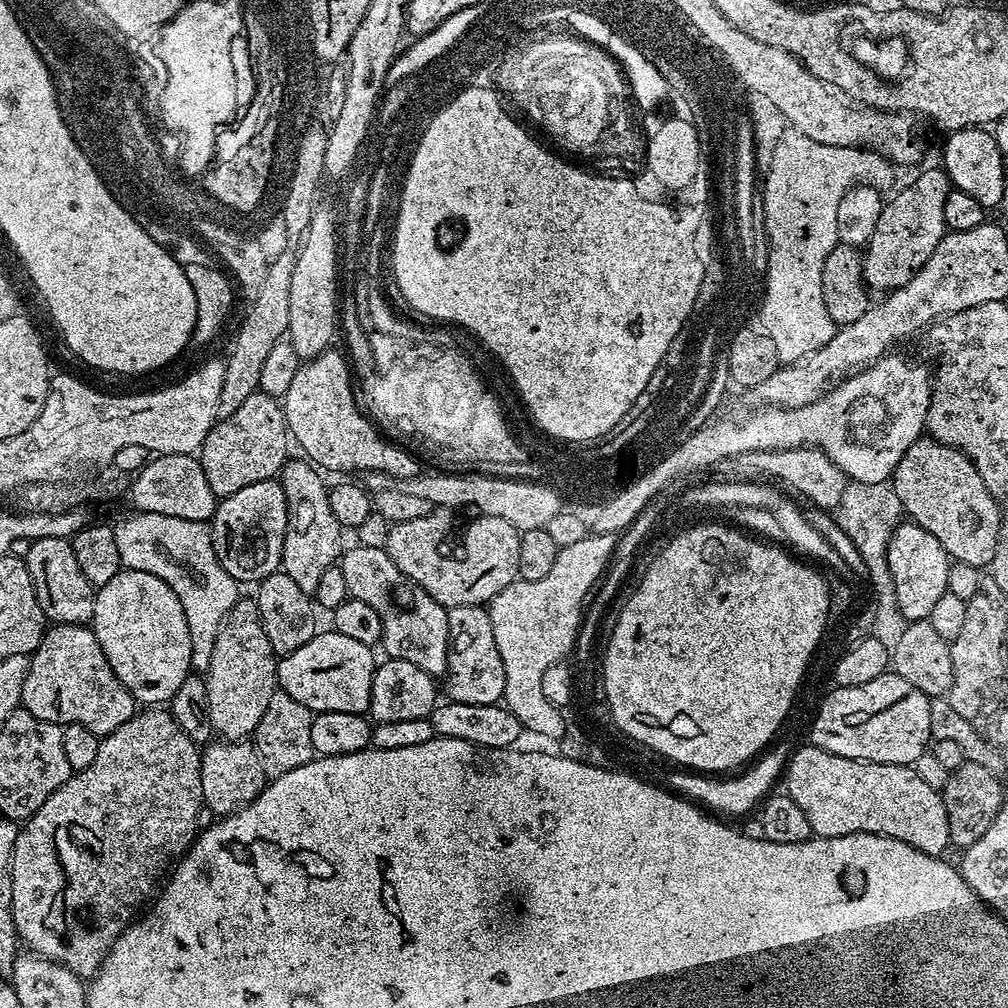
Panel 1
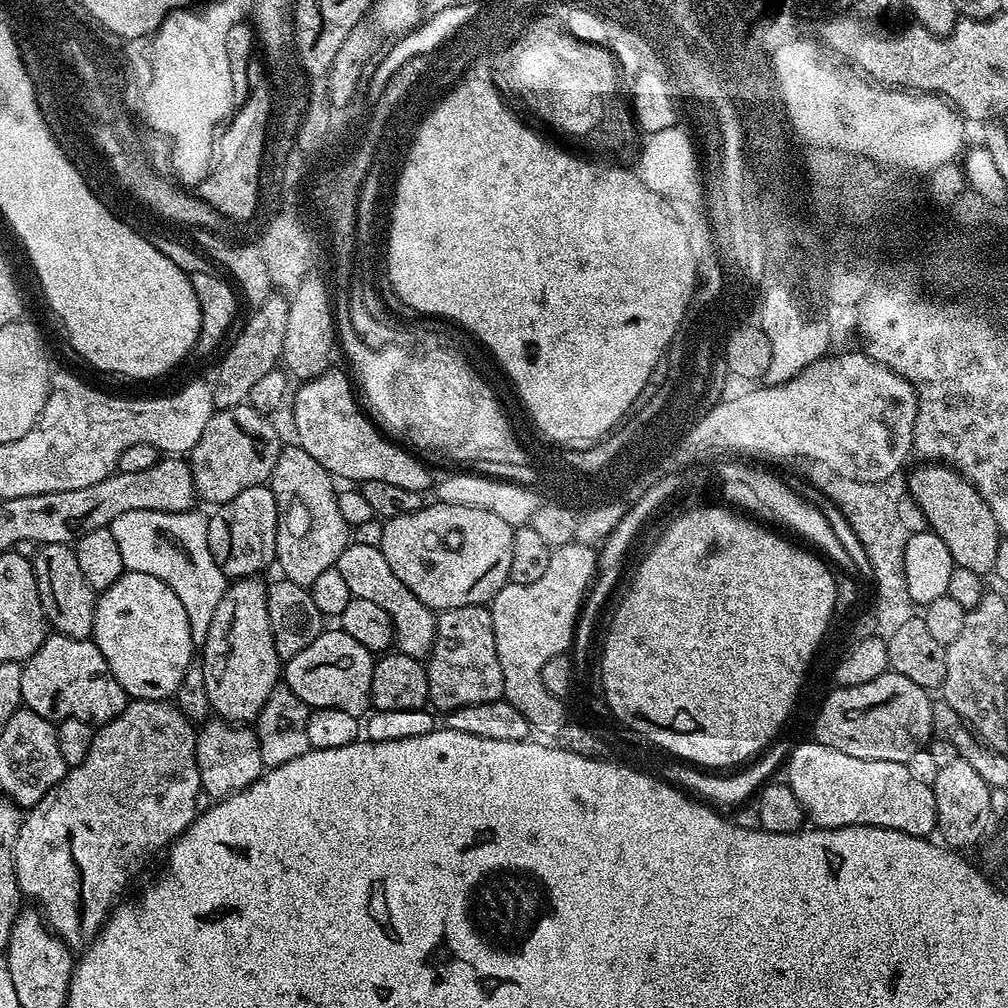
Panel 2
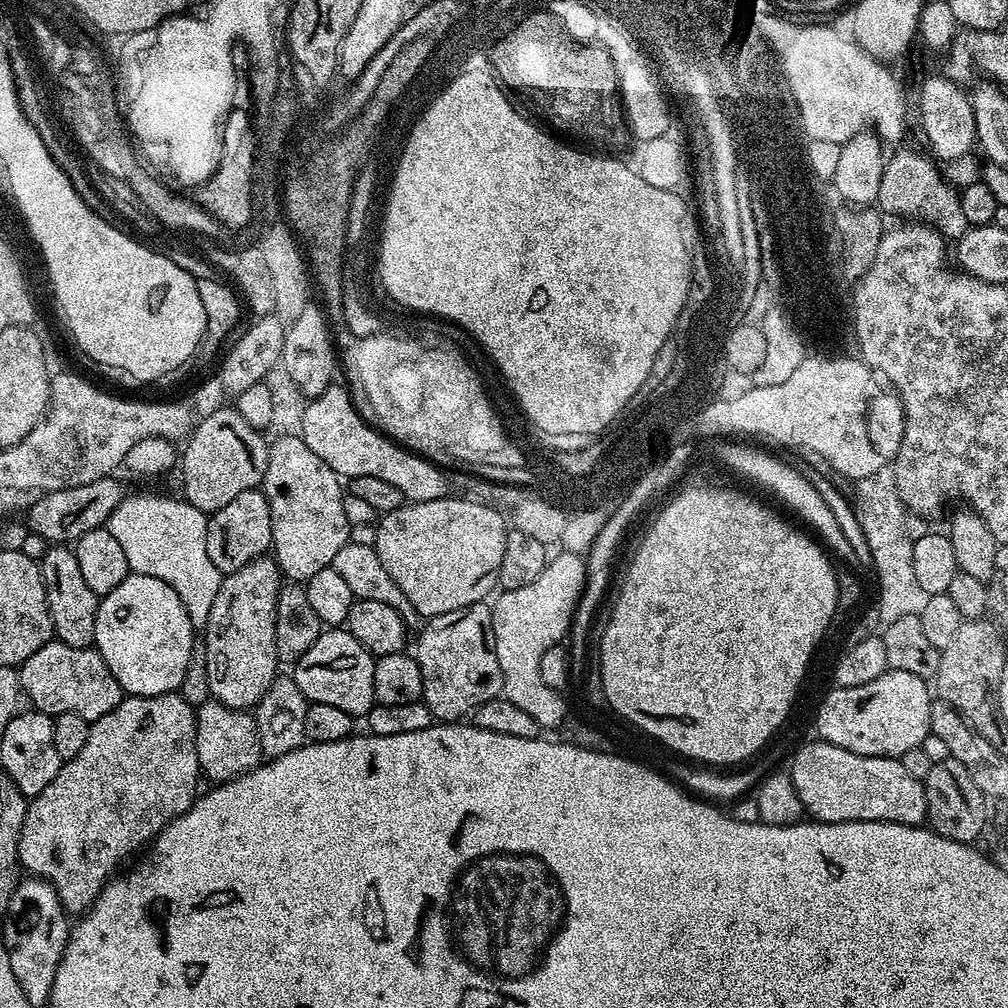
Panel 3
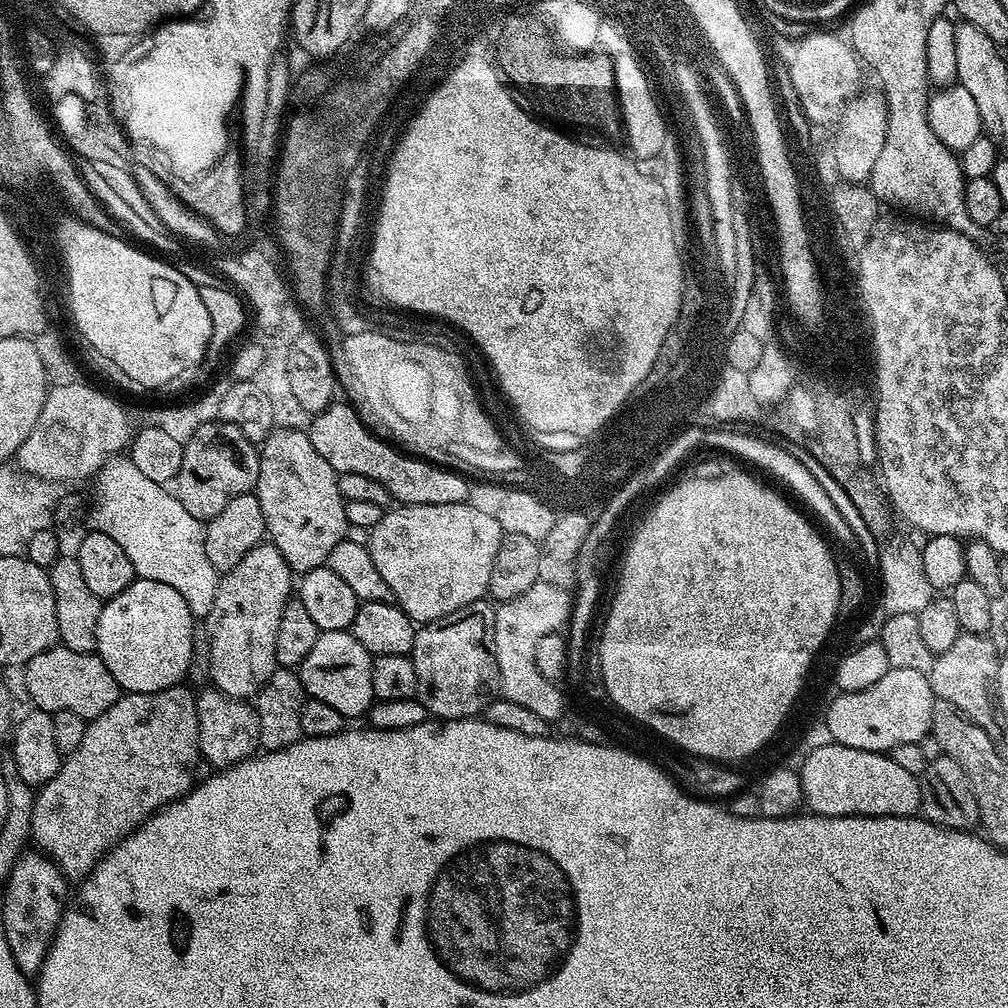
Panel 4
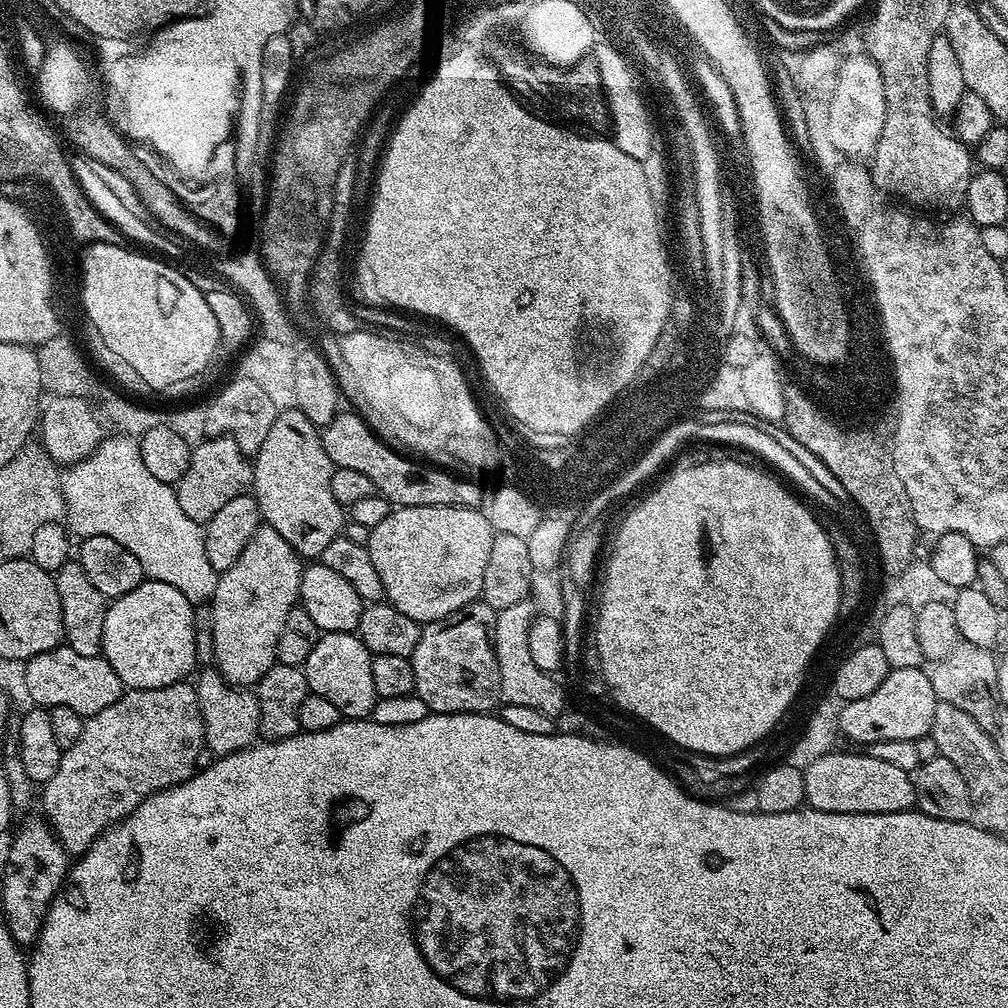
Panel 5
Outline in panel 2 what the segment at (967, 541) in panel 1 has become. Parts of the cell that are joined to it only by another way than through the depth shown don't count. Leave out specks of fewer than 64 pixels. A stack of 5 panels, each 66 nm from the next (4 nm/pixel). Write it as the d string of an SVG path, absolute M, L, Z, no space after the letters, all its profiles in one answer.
M926 462L918 466L907 477L906 490L924 514L929 529L946 543L957 567L983 576L989 575L995 566L996 553L1002 539L993 512L976 488L956 469L939 462Z

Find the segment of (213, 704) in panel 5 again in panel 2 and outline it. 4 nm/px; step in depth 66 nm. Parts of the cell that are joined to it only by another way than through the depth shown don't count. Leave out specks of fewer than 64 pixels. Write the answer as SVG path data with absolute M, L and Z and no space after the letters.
M219 718L209 719L197 731L196 761L198 762L198 774L203 795L205 797L213 796L211 799L216 802L250 786L266 771L255 731L251 727Z

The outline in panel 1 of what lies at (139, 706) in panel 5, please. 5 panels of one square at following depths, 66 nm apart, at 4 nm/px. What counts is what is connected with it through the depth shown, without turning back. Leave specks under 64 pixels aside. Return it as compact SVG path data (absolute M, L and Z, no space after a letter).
M160 706L145 707L143 710L137 711L136 715L131 716L126 722L122 722L122 726L118 726L118 730L103 737L98 746L98 755L94 758L94 763L86 766L86 770L73 772L68 781L62 786L58 786L58 790L54 790L54 794L50 794L50 798L46 798L46 802L42 802L42 806L38 806L38 810L29 820L23 821L17 834L17 841L14 842L12 856L12 913L17 937L23 943L25 940L28 943L25 945L31 951L66 966L74 975L81 978L95 976L100 968L100 963L112 948L112 943L128 929L134 917L141 911L140 904L147 905L153 899L162 877L191 848L192 841L198 835L196 823L200 820L200 812L202 813L204 803L200 754L201 749L186 734L186 730L182 730L182 726L178 726L178 722L174 722L171 711Z

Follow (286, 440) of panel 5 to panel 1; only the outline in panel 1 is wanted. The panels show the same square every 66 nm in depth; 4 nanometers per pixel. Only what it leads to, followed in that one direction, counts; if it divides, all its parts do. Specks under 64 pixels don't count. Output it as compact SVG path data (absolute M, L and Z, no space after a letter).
M289 459L278 477L282 490L286 494L286 506L288 507L288 525L286 526L286 538L282 542L280 562L282 570L290 574L290 579L301 590L315 594L322 574L326 574L326 570L333 567L341 555L342 529L338 518L334 518L334 514L330 511L329 485L324 484L323 478L319 476L321 473L307 459L299 459Z

